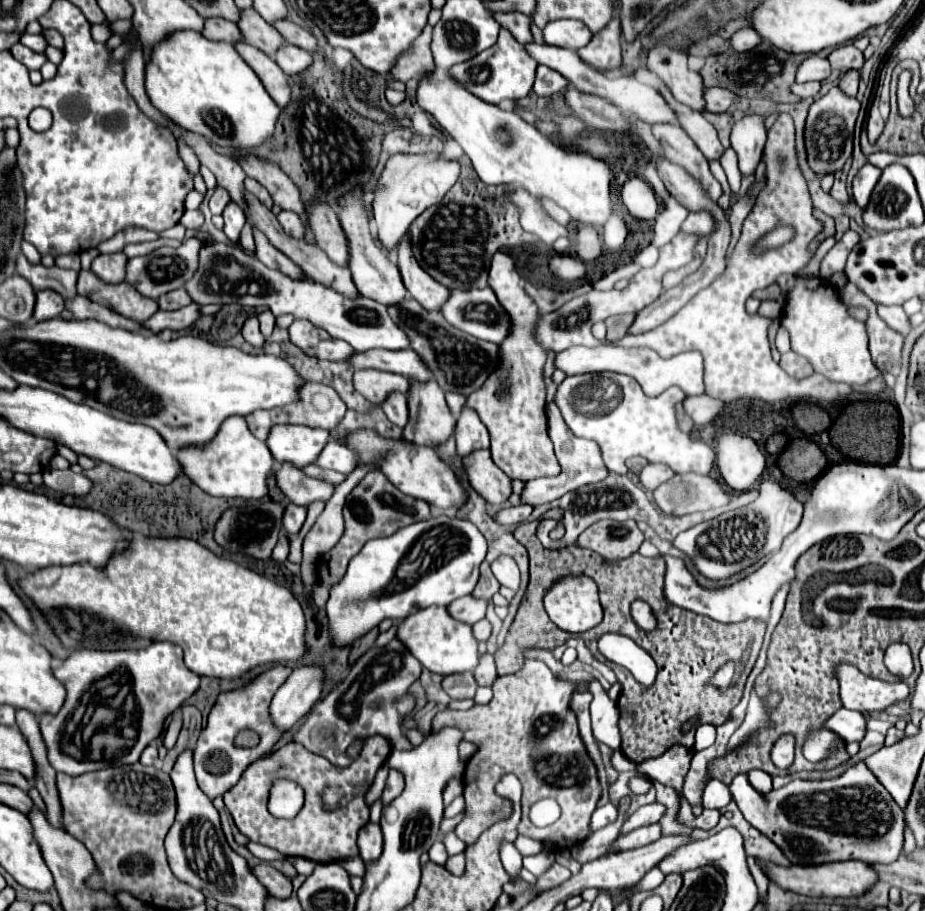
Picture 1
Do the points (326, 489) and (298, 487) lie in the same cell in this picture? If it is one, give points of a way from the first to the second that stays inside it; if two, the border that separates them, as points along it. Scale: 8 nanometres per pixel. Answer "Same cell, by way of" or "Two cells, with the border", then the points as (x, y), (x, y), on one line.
Same cell, by way of (303, 492)

